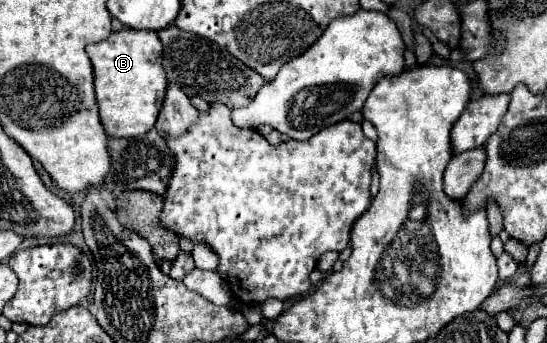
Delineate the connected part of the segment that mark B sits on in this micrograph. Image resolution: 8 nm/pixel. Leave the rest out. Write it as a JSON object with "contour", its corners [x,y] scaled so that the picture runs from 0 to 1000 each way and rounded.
{"contour":[[[238,82],[205,93],[190,122],[157,134],[157,157],[172,198],[172,268],[183,356],[197,397],[260,397],[282,373],[307,251],[293,146],[296,122],[285,93]]]}

